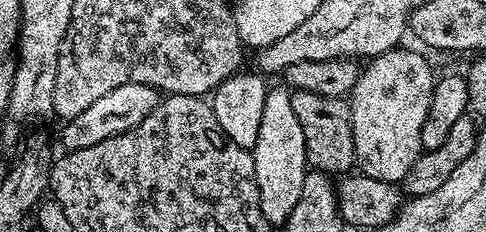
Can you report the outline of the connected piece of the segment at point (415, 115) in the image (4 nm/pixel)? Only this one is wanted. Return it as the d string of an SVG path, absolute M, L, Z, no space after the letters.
M406 45L393 51L385 51L375 55L361 68L358 83L348 96L352 113L352 137L354 138L354 157L361 174L376 177L376 181L388 181L401 184L405 180L408 169L416 165L422 154L420 129L424 129L424 117L428 117L428 105L432 105L432 93L436 74L430 63L418 51L409 51Z

